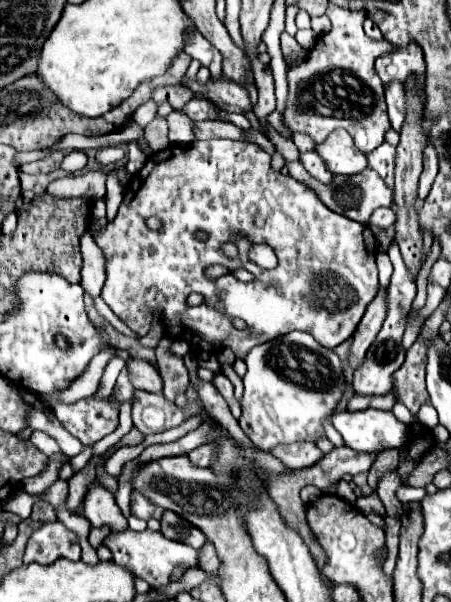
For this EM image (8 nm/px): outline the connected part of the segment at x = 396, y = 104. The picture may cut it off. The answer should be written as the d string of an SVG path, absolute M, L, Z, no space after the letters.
M393 80L385 86L385 100L391 126L399 132L399 124L403 124L403 84L399 80Z

